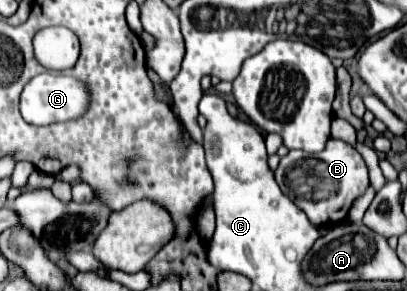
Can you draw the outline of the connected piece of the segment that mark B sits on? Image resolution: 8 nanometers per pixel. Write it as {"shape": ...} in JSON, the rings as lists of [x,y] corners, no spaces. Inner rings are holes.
{"shape":[[[330,139],[322,153],[306,153],[300,149],[288,151],[274,171],[276,183],[314,225],[336,225],[346,219],[348,209],[356,197],[368,187],[368,169],[362,155],[344,141]]]}

